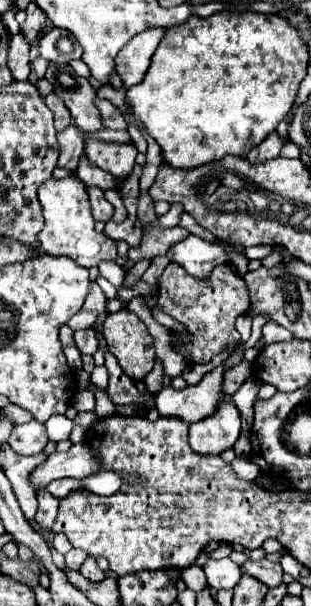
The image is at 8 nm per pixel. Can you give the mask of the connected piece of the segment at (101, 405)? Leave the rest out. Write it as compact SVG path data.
M90 383L88 385L88 389L90 391L94 391L94 395L96 395L96 415L102 419L102 417L110 417L110 415L114 415L114 403L110 401L110 397L106 395L106 393L102 393L102 391L96 391L96 387Z

